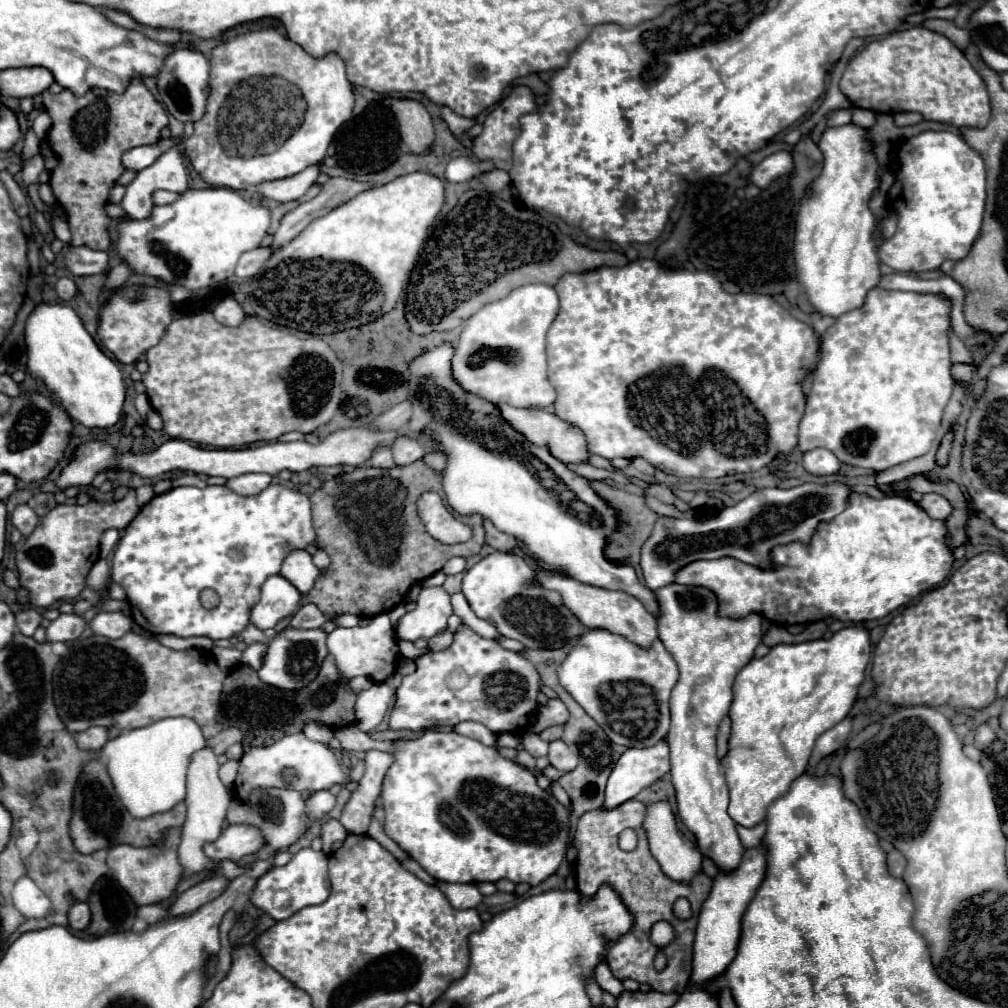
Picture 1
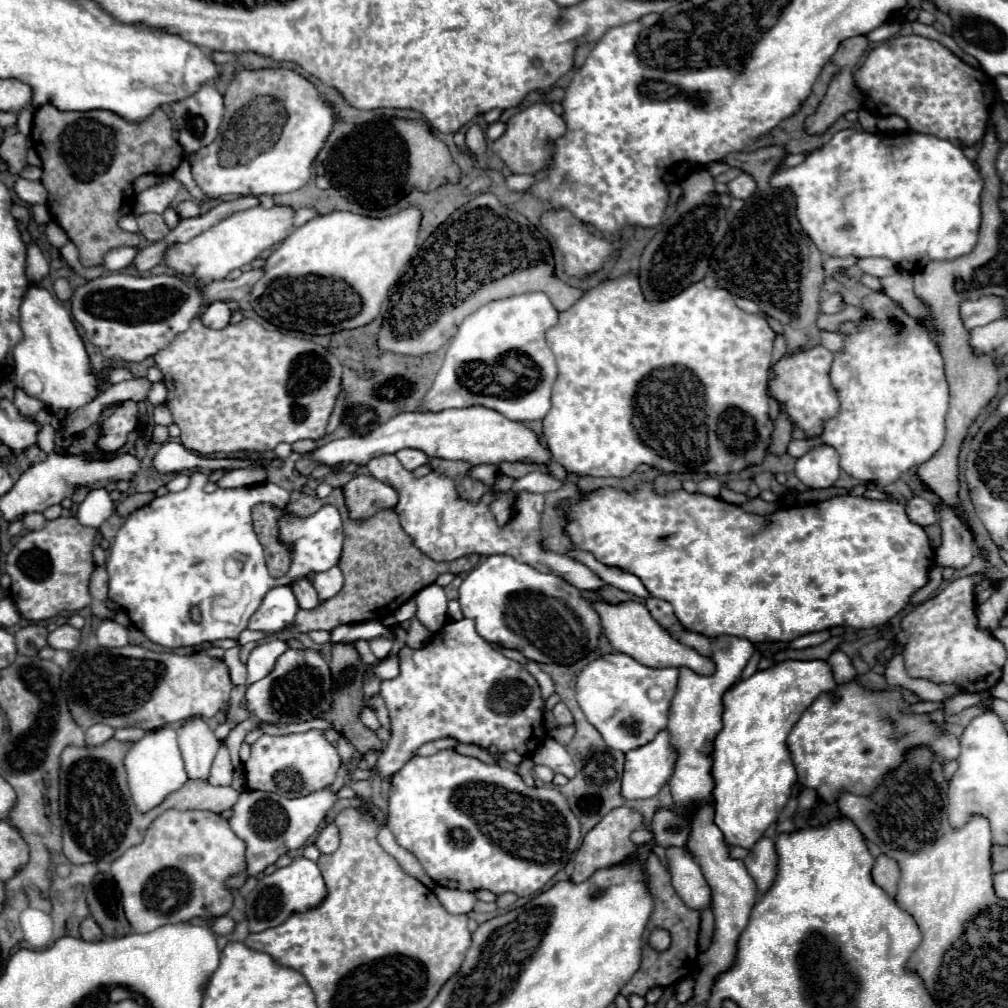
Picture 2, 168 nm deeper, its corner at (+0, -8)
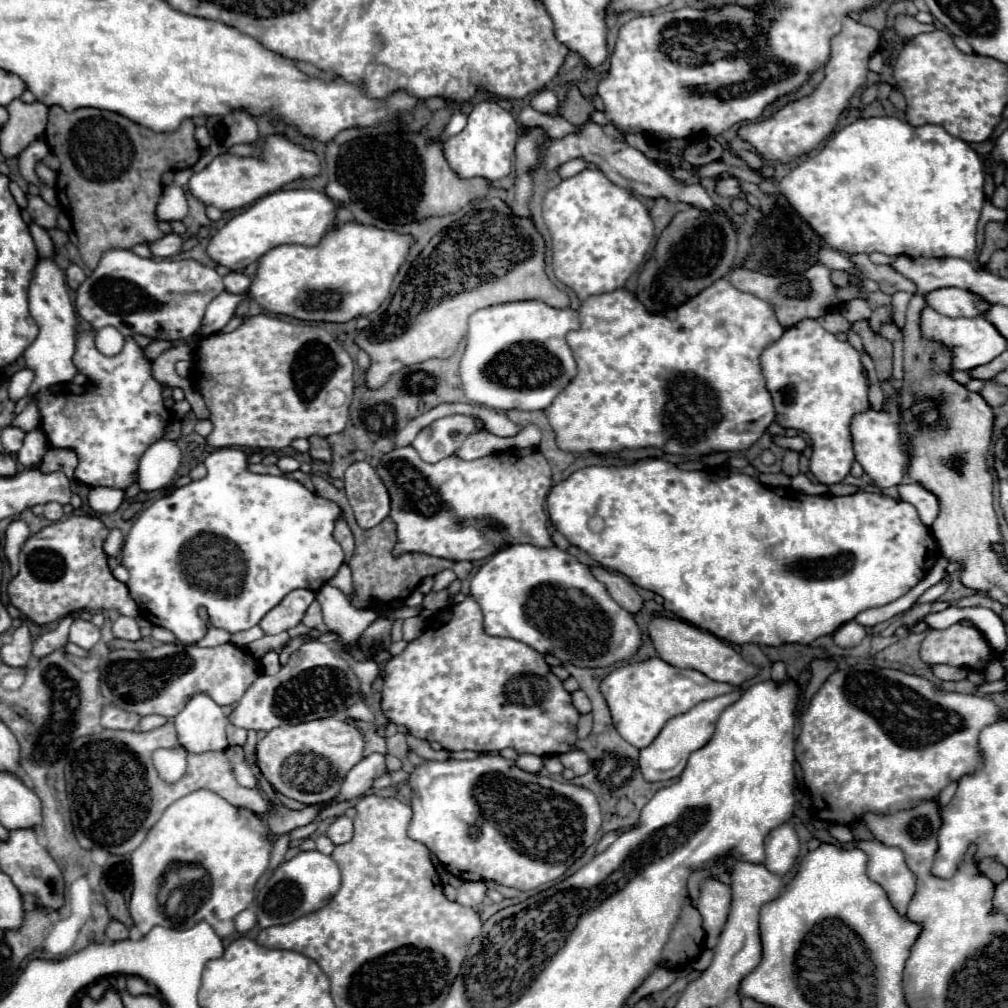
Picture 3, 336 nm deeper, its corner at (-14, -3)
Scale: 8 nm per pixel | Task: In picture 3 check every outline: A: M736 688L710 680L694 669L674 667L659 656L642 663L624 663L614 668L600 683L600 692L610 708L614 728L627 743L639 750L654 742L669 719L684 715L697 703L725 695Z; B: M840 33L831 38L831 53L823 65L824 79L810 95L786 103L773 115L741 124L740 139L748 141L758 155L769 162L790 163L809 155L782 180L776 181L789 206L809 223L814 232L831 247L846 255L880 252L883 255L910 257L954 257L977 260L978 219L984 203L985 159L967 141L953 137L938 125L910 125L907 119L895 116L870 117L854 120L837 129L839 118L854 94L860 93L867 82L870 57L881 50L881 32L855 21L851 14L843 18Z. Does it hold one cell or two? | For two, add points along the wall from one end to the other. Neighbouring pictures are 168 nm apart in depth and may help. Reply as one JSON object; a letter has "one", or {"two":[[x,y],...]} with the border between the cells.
{"A":"one","B":{"two":[[836,128],[823,143],[809,155]]}}

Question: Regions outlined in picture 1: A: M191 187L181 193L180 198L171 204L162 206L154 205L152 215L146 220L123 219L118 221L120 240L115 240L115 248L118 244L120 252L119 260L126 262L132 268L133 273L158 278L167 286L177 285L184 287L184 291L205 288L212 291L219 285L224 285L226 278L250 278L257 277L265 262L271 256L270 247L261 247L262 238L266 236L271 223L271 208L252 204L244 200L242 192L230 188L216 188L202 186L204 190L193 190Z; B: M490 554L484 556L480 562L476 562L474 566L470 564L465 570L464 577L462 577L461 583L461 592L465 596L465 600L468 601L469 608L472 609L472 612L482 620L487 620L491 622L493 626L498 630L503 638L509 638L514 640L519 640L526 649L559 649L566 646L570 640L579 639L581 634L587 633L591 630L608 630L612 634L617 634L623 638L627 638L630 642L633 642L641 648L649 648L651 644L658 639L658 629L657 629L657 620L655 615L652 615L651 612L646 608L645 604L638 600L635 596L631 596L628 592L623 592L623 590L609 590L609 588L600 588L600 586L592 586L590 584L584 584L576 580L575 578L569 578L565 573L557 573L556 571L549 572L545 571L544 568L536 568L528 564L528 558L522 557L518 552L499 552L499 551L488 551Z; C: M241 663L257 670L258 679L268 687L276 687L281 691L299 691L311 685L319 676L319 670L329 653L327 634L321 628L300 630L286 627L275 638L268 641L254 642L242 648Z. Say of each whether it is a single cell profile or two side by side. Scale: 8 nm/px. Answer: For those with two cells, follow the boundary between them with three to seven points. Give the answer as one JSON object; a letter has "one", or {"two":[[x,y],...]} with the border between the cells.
{"A":{"two":[[260,247],[246,251],[239,257],[234,268],[234,277]]},"B":{"two":[[537,569],[534,572],[536,580],[544,587],[555,590],[567,609],[587,630]]},"C":{"two":[[266,641],[266,651],[257,671]]}}

